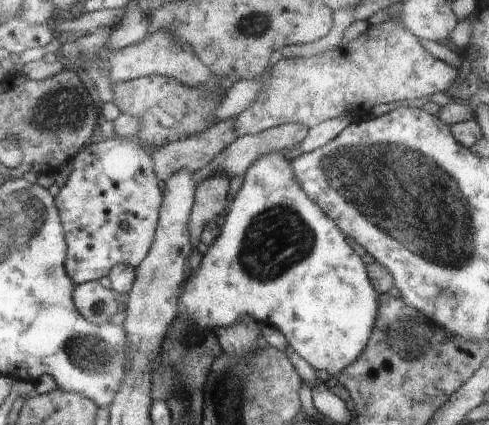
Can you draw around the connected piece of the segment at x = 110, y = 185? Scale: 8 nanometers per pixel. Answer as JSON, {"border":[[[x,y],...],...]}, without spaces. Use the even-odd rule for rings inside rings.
{"border":[[[112,137],[93,141],[73,160],[73,165],[73,173],[56,197],[67,231],[67,269],[71,277],[79,286],[102,280],[104,276],[109,277],[112,269],[120,264],[134,267],[142,265],[155,244],[165,201],[153,155],[138,140]]]}

